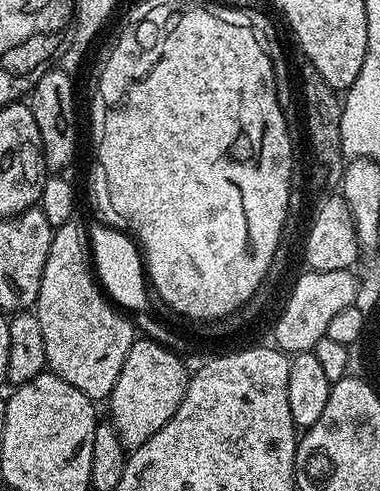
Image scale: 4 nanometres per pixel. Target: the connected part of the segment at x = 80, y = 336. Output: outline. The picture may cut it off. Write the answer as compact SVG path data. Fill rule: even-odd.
M74 219L54 228L35 312L39 327L43 327L46 366L67 379L71 387L79 387L83 395L105 399L115 387L119 371L123 371L123 359L127 359L127 351L133 346L135 332L132 323L120 317L125 315L114 308L103 292L95 276L88 228L79 221Z

